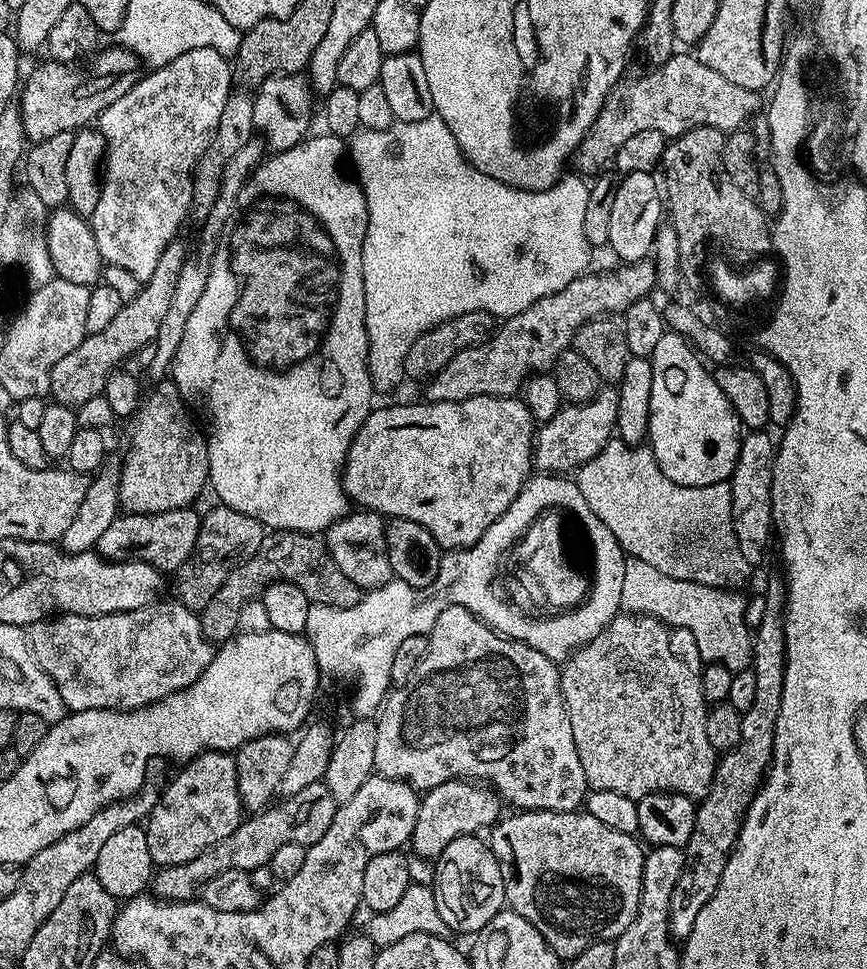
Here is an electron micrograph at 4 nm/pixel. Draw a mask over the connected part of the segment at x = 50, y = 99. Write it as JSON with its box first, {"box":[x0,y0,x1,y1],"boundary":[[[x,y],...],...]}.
{"box":[18,47,142,141],"boundary":[[[111,47],[105,52],[97,51],[89,68],[60,64],[49,59],[48,64],[38,65],[29,74],[28,81],[26,76],[18,96],[18,107],[24,134],[29,141],[54,138],[54,134],[63,132],[75,133],[91,125],[106,110],[106,106],[114,106],[122,94],[129,92],[140,81],[142,62],[139,58],[129,48]]]}

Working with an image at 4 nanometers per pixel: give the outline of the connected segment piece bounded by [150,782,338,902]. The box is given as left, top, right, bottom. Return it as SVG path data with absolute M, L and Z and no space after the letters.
M321 782L314 786L306 786L306 790L298 790L298 794L285 796L279 802L265 808L264 811L241 819L239 826L234 830L234 834L222 838L222 841L214 847L207 848L202 854L198 854L198 858L194 858L190 862L182 862L182 866L160 868L152 877L151 895L161 902L188 902L195 897L192 896L195 892L197 895L203 889L204 884L210 882L210 878L218 878L218 874L226 873L228 870L253 873L258 871L258 868L264 867L265 869L271 863L274 854L278 852L279 847L286 845L308 847L314 842L318 842L318 839L322 838L322 834L326 834L326 830L329 830L331 822L334 821L337 807L336 799L330 794L330 790L325 784Z

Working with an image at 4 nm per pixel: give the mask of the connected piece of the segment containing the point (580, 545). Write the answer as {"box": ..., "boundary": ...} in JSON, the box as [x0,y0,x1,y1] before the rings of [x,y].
{"box":[494,502,594,622],"boundary":[[[556,502],[540,508],[532,520],[522,528],[522,532],[512,540],[498,556],[496,564],[508,564],[506,568],[506,584],[494,588],[494,596],[510,608],[516,616],[528,622],[556,622],[562,614],[576,614],[574,610],[588,604],[588,596],[594,588],[592,584],[592,560],[590,560],[590,528],[583,524],[582,532],[578,528],[578,520],[568,516],[570,510],[564,506],[556,506]]]}

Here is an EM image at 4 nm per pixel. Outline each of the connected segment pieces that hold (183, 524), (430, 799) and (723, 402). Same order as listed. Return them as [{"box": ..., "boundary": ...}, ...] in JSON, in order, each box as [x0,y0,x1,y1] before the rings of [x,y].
[{"box":[94,507,200,574],"boundary":[[[195,507],[175,508],[154,514],[138,514],[137,512],[124,512],[116,516],[114,522],[98,538],[94,551],[103,560],[117,560],[119,564],[127,560],[146,562],[165,574],[174,574],[190,558],[194,546],[198,542],[200,529],[199,511]]]},{"box":[410,780,502,858],"boundary":[[[451,780],[444,782],[442,786],[427,789],[420,801],[417,824],[414,826],[410,848],[413,848],[420,856],[439,858],[442,850],[446,850],[446,846],[450,846],[454,838],[471,836],[479,833],[481,831],[479,828],[486,827],[487,829],[495,825],[501,815],[500,807],[502,807],[502,801],[495,791],[476,782]]]},{"box":[646,330,742,488],"boundary":[[[671,330],[664,331],[658,346],[654,346],[654,354],[650,359],[654,370],[654,382],[650,385],[646,444],[651,448],[662,474],[666,474],[666,478],[670,478],[670,482],[678,486],[695,488],[728,480],[738,462],[742,425],[726,394],[722,394],[715,375],[704,369],[705,361],[698,355],[697,349],[679,332]]]}]

